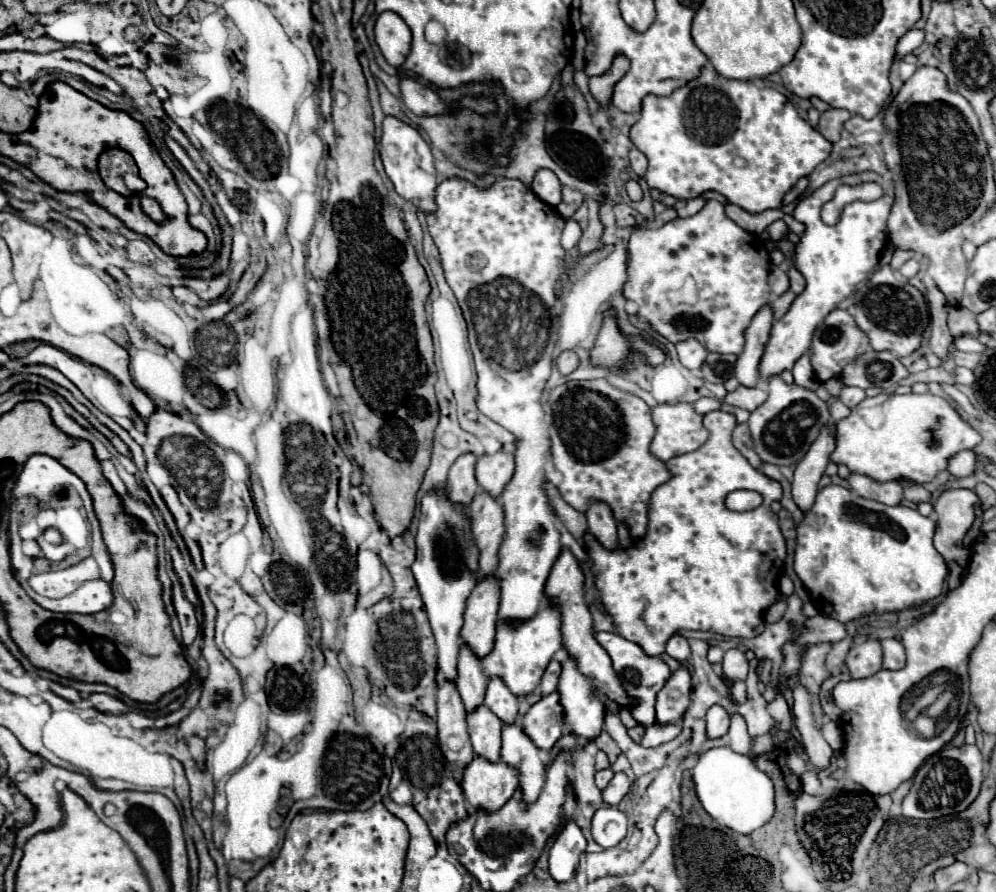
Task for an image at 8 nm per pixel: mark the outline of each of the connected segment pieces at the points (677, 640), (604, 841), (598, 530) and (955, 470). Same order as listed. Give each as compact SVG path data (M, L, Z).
M672 635L672 637L668 639L668 643L666 643L666 653L668 653L670 657L674 657L676 661L684 663L684 661L690 657L690 645L688 645L688 641L686 641L684 637Z
M602 807L592 819L592 835L604 849L618 845L626 835L626 817L616 807Z
M592 503L586 511L586 519L588 519L588 529L590 533L598 539L598 543L606 549L616 549L618 547L618 525L612 517L612 511L606 503Z
M960 451L948 463L948 471L956 477L968 477L976 473L976 455L972 451Z

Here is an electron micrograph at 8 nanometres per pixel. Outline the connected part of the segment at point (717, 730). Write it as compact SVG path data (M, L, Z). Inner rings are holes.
M712 705L706 713L706 731L708 731L708 737L714 739L714 737L724 737L728 733L728 727L730 727L730 715L724 707L720 705Z

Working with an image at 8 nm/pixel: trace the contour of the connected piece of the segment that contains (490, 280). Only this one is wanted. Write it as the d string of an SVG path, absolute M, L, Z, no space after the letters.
M450 177L450 179L444 179L442 183L438 183L436 187L436 213L430 213L426 215L426 223L428 223L428 231L440 251L440 263L442 263L442 269L444 269L444 279L446 283L450 285L450 289L454 291L456 299L458 299L458 305L464 313L464 319L468 323L468 339L470 339L470 347L472 347L472 353L474 353L474 363L476 363L476 375L478 375L478 381L476 381L476 407L490 419L494 419L496 423L500 423L502 427L506 427L512 435L516 435L516 451L514 451L514 457L516 457L516 471L514 471L514 477L510 479L510 483L504 487L502 495L498 497L500 505L504 507L504 525L506 525L506 535L504 535L504 541L500 545L500 551L498 551L498 557L500 557L500 563L498 563L498 569L496 569L496 577L500 581L500 611L498 611L498 617L502 621L518 621L518 619L530 619L536 615L540 603L544 601L544 585L546 585L546 579L548 579L548 573L556 561L556 557L560 555L562 551L562 545L560 545L560 531L556 529L556 511L552 509L552 503L548 501L548 495L546 491L542 489L544 483L546 483L546 467L548 467L548 457L551 454L552 440L558 442L556 435L559 435L556 427L553 424L553 411L552 409L542 409L542 403L540 403L540 397L542 397L542 391L544 391L544 385L552 373L552 353L554 353L554 345L556 345L556 333L558 333L558 317L550 317L548 315L548 307L554 307L556 303L556 293L554 293L554 287L560 279L560 275L566 271L566 265L564 265L564 255L566 251L562 249L560 245L560 235L562 235L562 229L564 229L564 223L566 219L560 217L556 213L556 209L544 201L540 201L530 187L526 187L522 181L518 179L498 179L496 183L492 183L490 187L482 189L482 187L476 187L474 183L466 181L466 179L460 179L460 177Z

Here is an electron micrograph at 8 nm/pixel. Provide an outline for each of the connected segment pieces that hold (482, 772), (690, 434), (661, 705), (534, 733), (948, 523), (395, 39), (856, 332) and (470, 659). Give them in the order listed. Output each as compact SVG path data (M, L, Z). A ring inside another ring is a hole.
M474 757L462 773L462 791L464 791L466 801L472 807L478 807L478 809L484 809L484 811L500 809L512 797L516 787L518 787L518 771L504 761L494 761L492 763L484 757Z
M690 403L656 405L652 409L652 419L656 423L656 435L650 445L652 455L668 461L704 445L704 441L708 441L708 429L702 417L704 415L696 413Z
M682 667L672 673L668 683L660 689L656 697L656 725L670 725L682 719L688 703L690 703L692 683L690 673Z
M554 691L530 707L522 719L522 727L540 749L552 749L558 737L562 737L562 721L564 707L560 705L560 693Z
M968 489L944 491L936 501L934 511L938 515L938 523L934 547L944 561L958 561L960 565L968 563L968 551L962 547L962 539L976 517L978 503L978 495Z
M386 11L378 17L374 35L376 35L376 43L382 55L386 57L386 61L394 67L400 67L410 53L412 33L408 25L396 13Z
M834 309L832 313L826 315L824 323L814 331L814 339L812 339L812 367L814 367L816 381L824 383L828 379L838 379L842 369L844 369L844 365L848 365L848 361L854 361L856 357L860 357L868 349L870 349L868 335L860 331L860 327L856 325L854 317L848 311Z
M460 645L460 657L458 657L458 677L456 687L462 695L466 711L474 711L482 701L486 693L488 677L482 671L480 659L468 649L468 645Z

